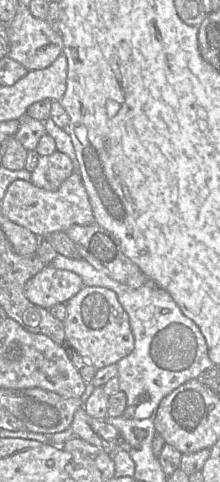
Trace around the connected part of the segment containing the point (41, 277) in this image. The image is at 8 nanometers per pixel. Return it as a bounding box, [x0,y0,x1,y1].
[24,265,83,309]

